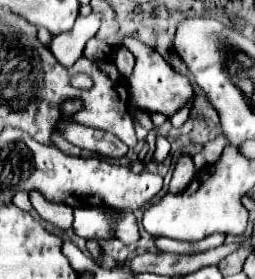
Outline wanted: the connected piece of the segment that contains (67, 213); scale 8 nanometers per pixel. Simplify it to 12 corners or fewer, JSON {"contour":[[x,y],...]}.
{"contour":[[31,191],[35,211],[59,229],[71,229],[73,209]]}

